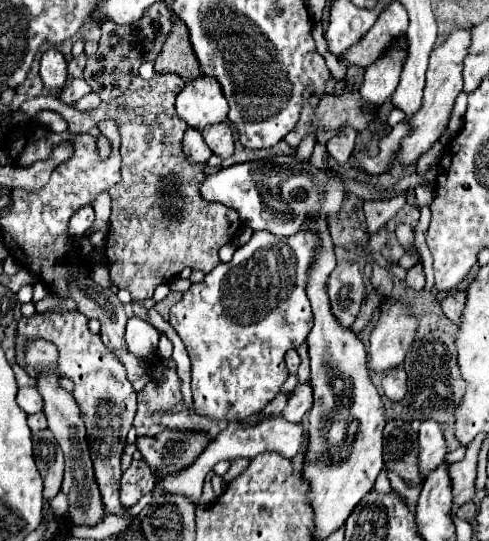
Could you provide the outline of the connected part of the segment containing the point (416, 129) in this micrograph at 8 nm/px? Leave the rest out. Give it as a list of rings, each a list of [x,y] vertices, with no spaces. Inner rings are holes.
[[[471,26],[469,28],[459,28],[453,30],[449,34],[449,38],[437,46],[431,52],[429,58],[429,68],[427,68],[427,84],[425,84],[425,94],[423,94],[423,106],[419,108],[419,112],[413,118],[407,118],[407,122],[411,124],[411,134],[407,138],[403,138],[403,146],[399,150],[399,160],[401,164],[409,166],[411,162],[419,160],[419,156],[431,148],[431,144],[443,134],[443,130],[447,128],[447,118],[453,110],[455,98],[463,88],[463,60],[469,54],[469,46],[471,46]]]

